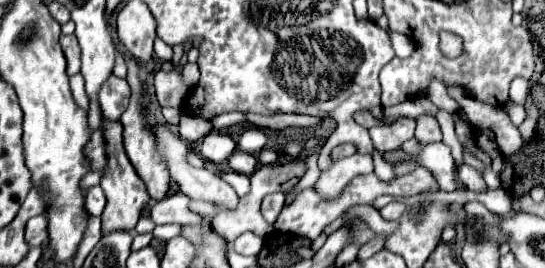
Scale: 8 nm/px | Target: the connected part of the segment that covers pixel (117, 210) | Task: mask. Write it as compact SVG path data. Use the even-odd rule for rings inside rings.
M102 119L102 123L106 131L106 145L108 145L108 169L106 169L108 173L100 181L100 187L104 189L104 195L108 199L108 205L102 213L102 235L108 235L112 231L134 231L142 209L150 203L150 195L148 195L148 189L144 187L144 181L138 179L128 155L124 153L120 121Z

